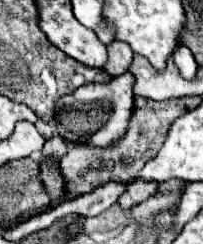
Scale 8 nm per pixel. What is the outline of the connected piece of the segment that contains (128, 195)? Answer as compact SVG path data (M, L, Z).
M133 180L127 184L125 192L119 196L119 204L123 208L131 208L131 206L141 204L155 192L157 192L157 184L153 180Z

